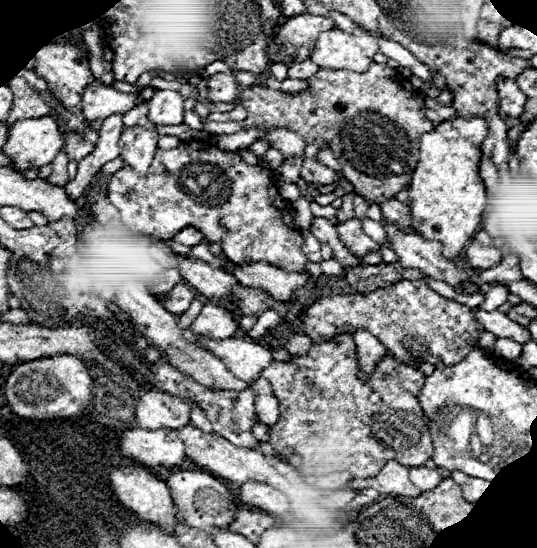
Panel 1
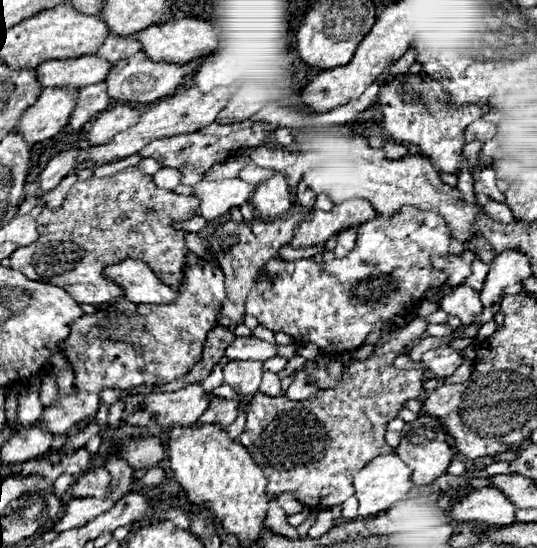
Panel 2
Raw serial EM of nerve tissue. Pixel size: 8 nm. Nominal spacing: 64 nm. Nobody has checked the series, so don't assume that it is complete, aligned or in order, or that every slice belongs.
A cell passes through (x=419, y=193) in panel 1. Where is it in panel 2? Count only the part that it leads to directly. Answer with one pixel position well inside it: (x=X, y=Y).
(x=216, y=469)

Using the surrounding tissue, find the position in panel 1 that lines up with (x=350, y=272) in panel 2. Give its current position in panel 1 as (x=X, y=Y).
(x=203, y=213)

